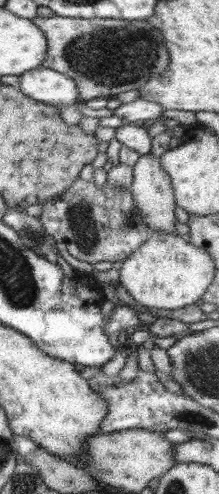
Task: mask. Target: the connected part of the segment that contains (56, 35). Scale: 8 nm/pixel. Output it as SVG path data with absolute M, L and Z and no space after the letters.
M37 16L32 19L32 23L38 25L48 38L48 56L47 60L42 62L42 66L51 67L52 70L60 71L60 74L66 74L68 78L75 79L81 101L86 102L92 98L111 98L120 92L138 90L142 85L146 85L156 73L164 72L170 65L171 52L168 52L167 40L164 40L164 35L160 30L152 28L152 25L146 21L60 16L40 18Z

